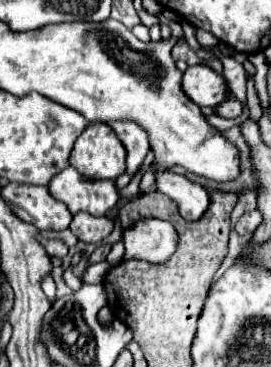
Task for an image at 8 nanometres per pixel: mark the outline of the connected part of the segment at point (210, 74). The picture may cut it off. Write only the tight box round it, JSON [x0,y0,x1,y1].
[181,65,231,107]

